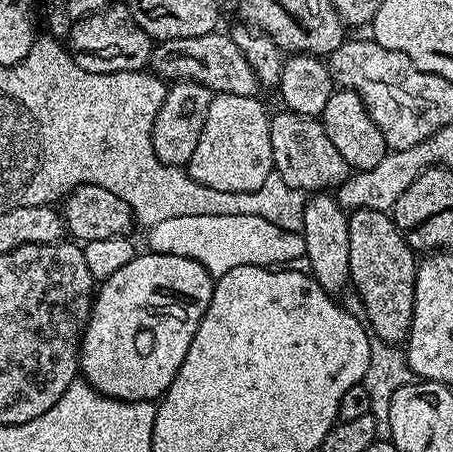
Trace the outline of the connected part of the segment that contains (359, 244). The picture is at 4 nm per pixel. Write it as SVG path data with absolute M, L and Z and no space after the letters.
M356 209L349 214L348 259L349 284L354 285L366 312L365 324L375 337L397 346L405 342L412 327L412 307L416 291L418 261L405 237L385 209Z

